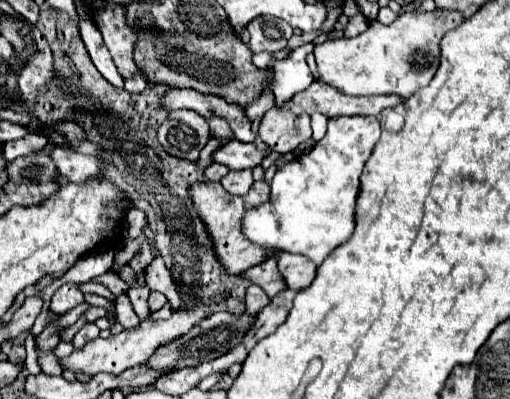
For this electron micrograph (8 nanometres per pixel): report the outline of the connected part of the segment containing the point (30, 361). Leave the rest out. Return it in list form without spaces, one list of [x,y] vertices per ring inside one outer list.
[[[29,332],[24,344],[27,355],[24,360],[23,369],[20,375],[17,377],[20,378],[20,376],[24,376],[24,382],[30,374],[38,374],[39,372],[41,372],[41,367],[38,364],[37,353],[34,345],[34,337],[31,332]]]

